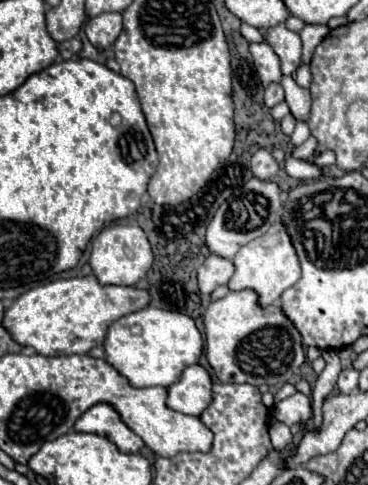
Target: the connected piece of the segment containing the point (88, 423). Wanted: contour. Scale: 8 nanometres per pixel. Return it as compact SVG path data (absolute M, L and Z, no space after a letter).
M95 404L91 406L77 422L75 422L77 432L87 432L87 434L99 434L109 438L121 452L139 452L143 446L143 440L131 432L119 418L113 406L109 404Z

